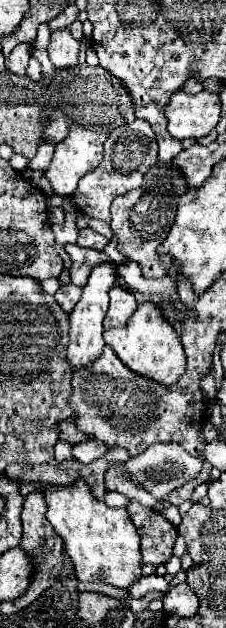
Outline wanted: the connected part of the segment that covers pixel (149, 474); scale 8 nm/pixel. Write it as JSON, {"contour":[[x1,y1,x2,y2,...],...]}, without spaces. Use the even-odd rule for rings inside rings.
{"contour":[[154,443,150,445,144,453,140,453,138,457,132,457,126,465,126,473,142,483,154,497,158,499,164,499,172,489,184,485,186,481,190,479,196,479,198,473,200,473,200,467,202,467,202,461,198,457,192,457,188,455,180,445,176,443]]}

